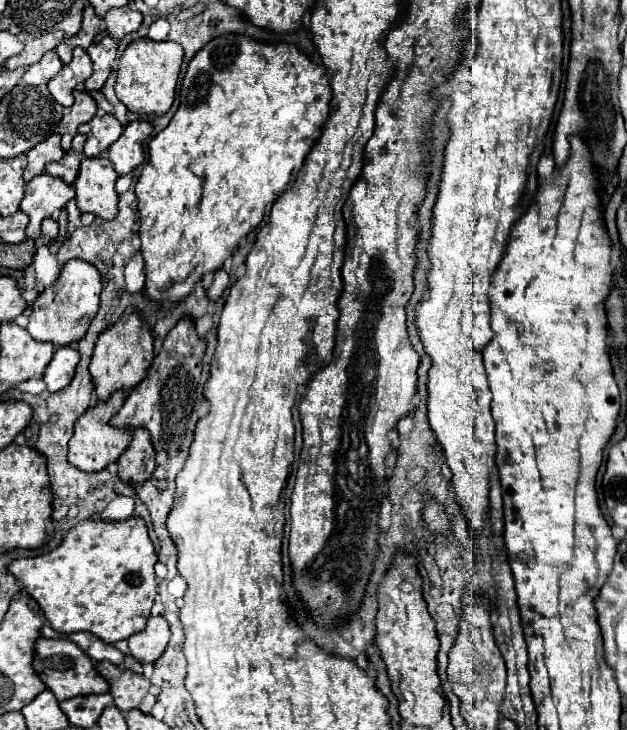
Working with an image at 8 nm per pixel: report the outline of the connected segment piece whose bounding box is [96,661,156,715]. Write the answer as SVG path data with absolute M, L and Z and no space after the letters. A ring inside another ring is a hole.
M100 661L96 663L98 673L108 681L110 685L110 695L114 697L114 705L120 711L130 711L130 709L140 709L142 713L150 713L150 709L156 703L156 697L148 691L150 681L144 679L142 675L128 671L128 669L118 669L110 661Z

